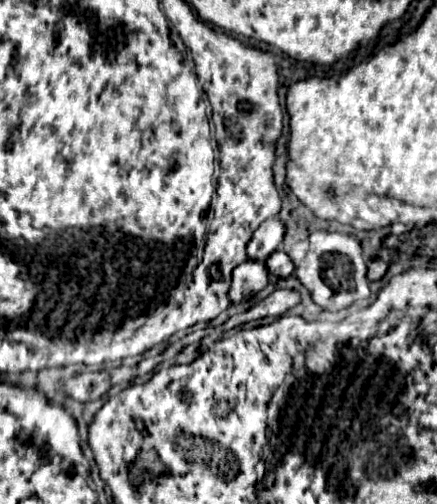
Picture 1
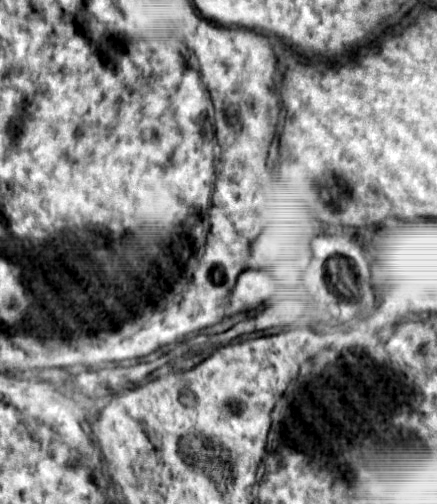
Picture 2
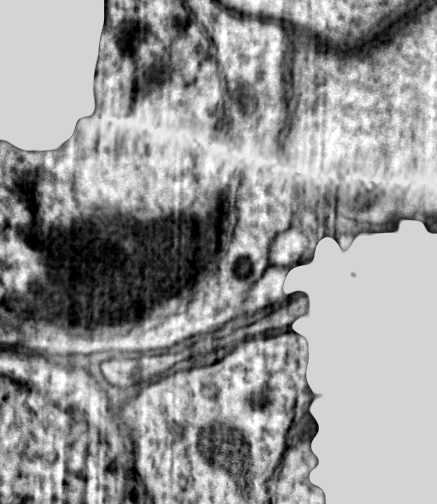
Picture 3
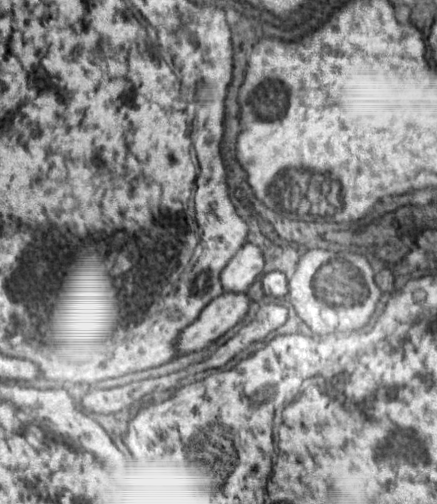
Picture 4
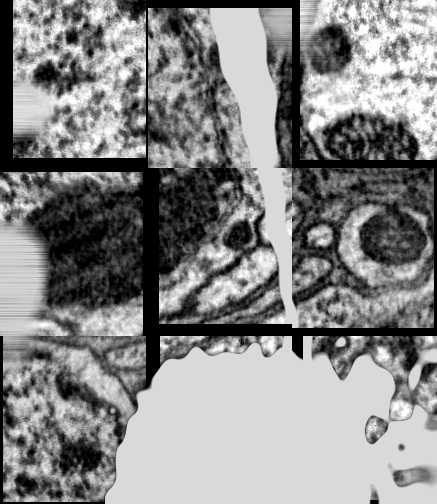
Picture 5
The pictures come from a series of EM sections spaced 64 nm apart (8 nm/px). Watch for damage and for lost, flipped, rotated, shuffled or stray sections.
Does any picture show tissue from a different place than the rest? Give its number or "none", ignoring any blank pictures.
none

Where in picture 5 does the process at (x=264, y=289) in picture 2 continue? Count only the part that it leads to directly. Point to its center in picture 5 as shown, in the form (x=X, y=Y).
(x=254, y=272)

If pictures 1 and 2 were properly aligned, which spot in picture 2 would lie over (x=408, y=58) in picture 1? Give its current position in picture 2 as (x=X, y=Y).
(x=408, y=65)

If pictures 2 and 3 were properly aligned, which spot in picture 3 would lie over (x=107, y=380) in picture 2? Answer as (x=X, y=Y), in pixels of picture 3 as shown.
(x=130, y=370)

